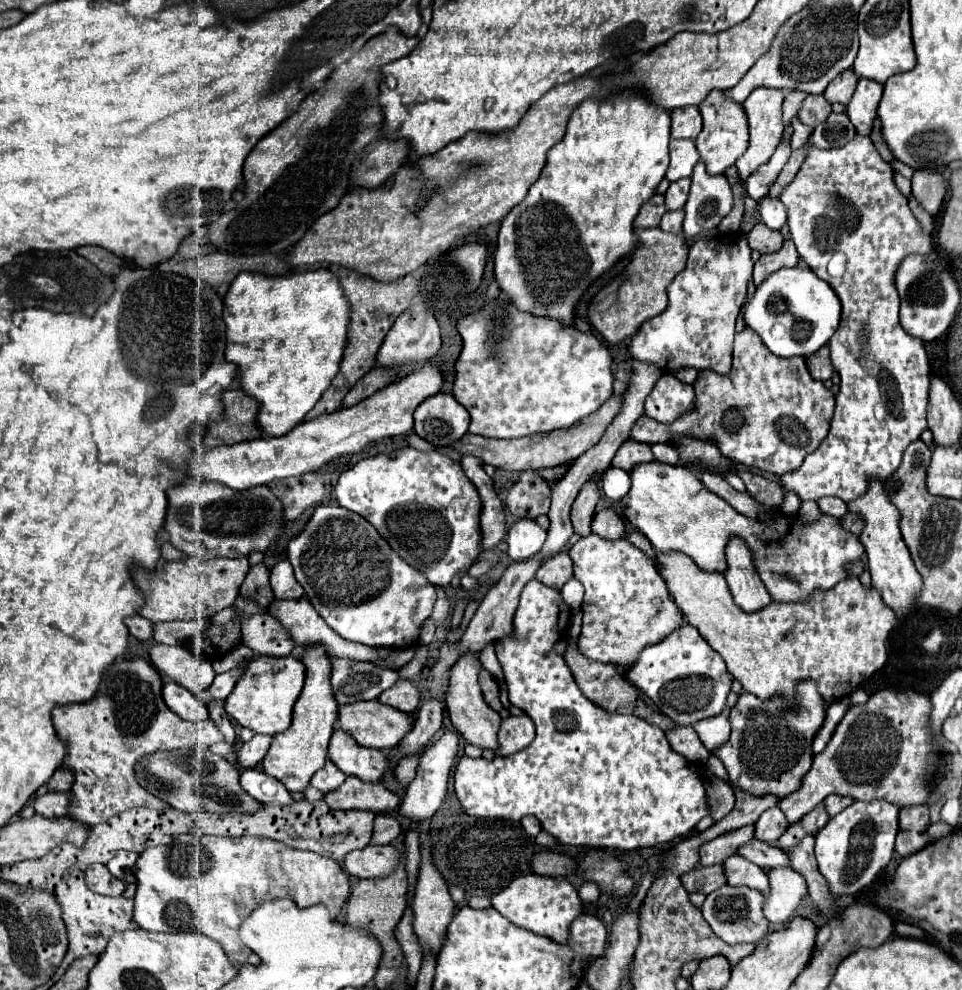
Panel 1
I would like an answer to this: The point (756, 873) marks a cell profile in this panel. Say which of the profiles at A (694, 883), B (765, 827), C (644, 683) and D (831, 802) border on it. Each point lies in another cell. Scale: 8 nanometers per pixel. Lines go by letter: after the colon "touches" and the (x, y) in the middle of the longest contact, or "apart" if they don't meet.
A: touches (724, 872)
B: apart
C: apart
D: apart

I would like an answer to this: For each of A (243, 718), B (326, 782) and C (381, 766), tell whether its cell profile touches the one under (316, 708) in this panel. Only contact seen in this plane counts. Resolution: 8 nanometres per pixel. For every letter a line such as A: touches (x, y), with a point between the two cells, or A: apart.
A: touches (296, 698)
B: touches (317, 771)
C: touches (328, 743)

